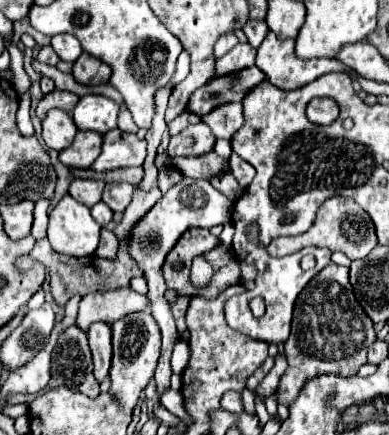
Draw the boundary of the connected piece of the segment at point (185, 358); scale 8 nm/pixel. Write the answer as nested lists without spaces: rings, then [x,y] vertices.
[[[179,340],[174,346],[171,357],[172,367],[186,367],[190,358],[190,348],[184,340]]]

